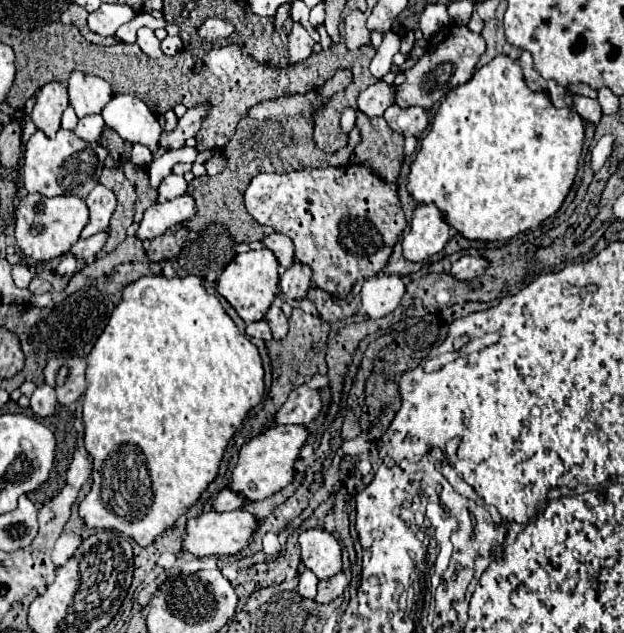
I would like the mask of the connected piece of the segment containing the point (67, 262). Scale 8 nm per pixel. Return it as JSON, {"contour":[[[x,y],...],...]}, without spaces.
{"contour":[[[68,254],[68,256],[62,256],[62,260],[60,260],[60,264],[58,264],[56,272],[72,276],[72,274],[76,272],[76,268],[78,268],[78,262],[80,262],[80,260],[78,260],[78,258],[74,256],[74,254]]]}

